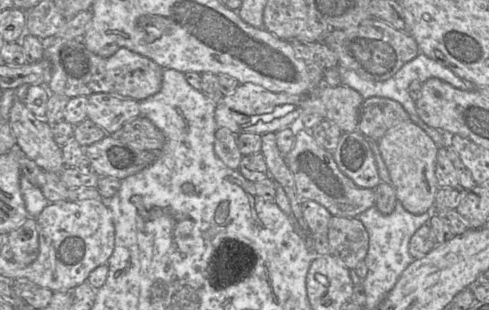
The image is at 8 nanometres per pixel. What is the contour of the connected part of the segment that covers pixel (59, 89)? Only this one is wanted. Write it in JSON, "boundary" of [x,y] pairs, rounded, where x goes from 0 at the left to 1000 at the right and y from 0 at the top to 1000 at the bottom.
{"boundary":[[[115,113],[88,132],[88,190],[104,206],[104,255],[92,274],[102,303],[147,316],[192,300],[229,300],[290,326],[329,287],[333,219],[309,190],[260,155],[245,155],[225,184],[207,184],[180,161],[166,129]]]}

